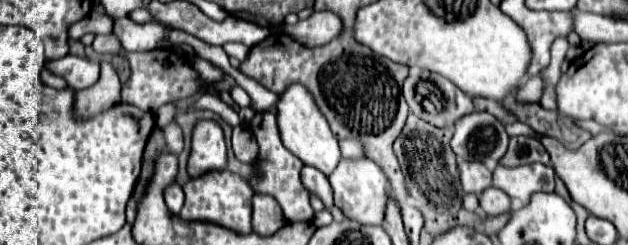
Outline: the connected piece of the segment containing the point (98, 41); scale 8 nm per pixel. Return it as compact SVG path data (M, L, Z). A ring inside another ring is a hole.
M96 35L92 47L96 53L102 53L102 51L104 53L120 53L122 51L122 45L116 35Z

